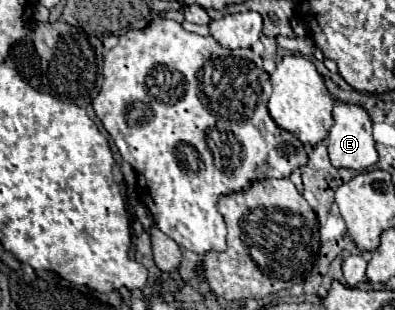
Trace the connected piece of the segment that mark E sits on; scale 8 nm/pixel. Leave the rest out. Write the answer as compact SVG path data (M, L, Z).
M339 103L333 109L333 119L335 125L331 127L329 133L329 157L335 167L347 167L347 169L357 169L363 171L371 165L377 163L377 151L375 151L375 141L371 133L371 117L363 105L357 103Z

